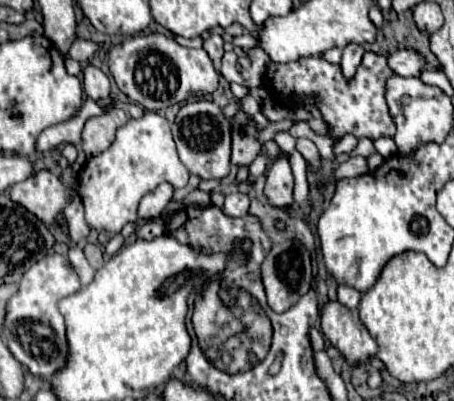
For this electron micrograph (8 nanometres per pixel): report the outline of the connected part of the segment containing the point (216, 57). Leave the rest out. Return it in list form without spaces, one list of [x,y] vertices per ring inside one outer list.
[[[211,34],[205,42],[203,42],[203,48],[207,50],[207,54],[211,56],[211,60],[213,60],[213,64],[215,64],[215,68],[219,70],[219,66],[221,66],[221,58],[223,58],[223,38],[219,36],[219,34]]]

